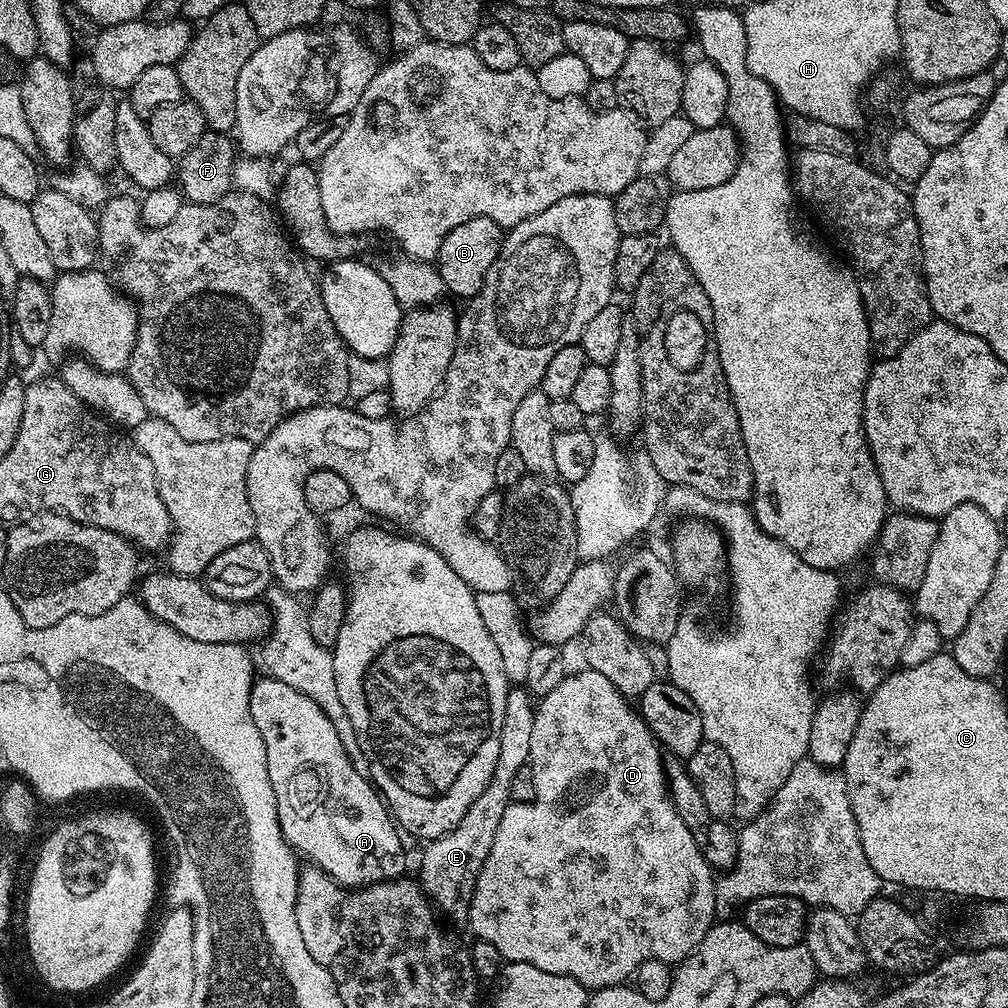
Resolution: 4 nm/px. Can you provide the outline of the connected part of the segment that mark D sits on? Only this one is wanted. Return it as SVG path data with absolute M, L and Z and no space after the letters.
M583 670L565 675L555 690L550 690L539 701L534 718L534 735L530 738L528 755L533 770L536 798L531 803L511 803L498 834L494 834L494 846L486 854L486 862L476 879L476 889L466 913L472 936L498 946L498 950L508 962L526 962L546 970L550 974L569 976L589 990L612 988L635 977L636 971L646 962L660 960L669 966L679 965L690 953L695 952L704 941L704 936L712 929L718 916L716 907L716 881L714 869L704 857L704 849L694 842L694 834L686 830L686 822L678 814L668 792L668 778L664 775L662 749L653 738L652 732L634 711L627 699L610 682L610 678L591 670Z

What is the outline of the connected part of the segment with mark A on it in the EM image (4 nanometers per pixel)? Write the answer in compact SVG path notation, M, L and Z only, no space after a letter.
M271 678L263 679L257 679L252 685L250 714L252 724L258 726L261 745L266 750L269 784L274 786L274 798L278 802L276 823L289 848L301 857L308 856L304 858L346 888L359 890L366 884L380 884L383 880L403 877L406 851L400 845L401 829L371 779L346 754L334 722L330 722L318 702L294 690L294 686L286 686L286 682Z

